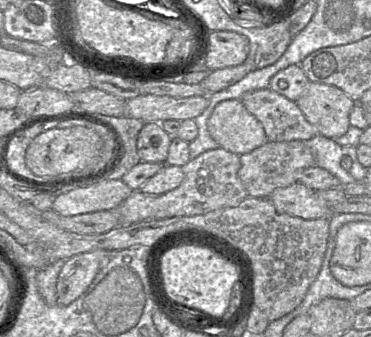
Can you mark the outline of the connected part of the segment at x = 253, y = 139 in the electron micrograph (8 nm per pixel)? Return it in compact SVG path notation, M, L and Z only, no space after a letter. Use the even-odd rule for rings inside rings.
M229 99L218 103L208 119L207 127L210 136L220 148L237 155L249 153L268 142L262 125L247 111L240 99Z

